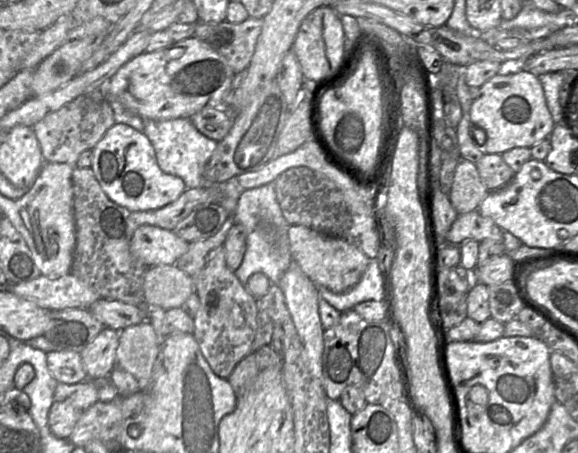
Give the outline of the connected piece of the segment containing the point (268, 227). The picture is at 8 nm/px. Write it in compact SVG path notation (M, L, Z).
M275 181L260 187L243 190L232 215L234 224L241 224L246 230L246 249L240 266L235 270L238 280L245 285L256 272L265 274L271 281L279 281L288 269L292 257L288 241L289 223L284 218L276 198Z

